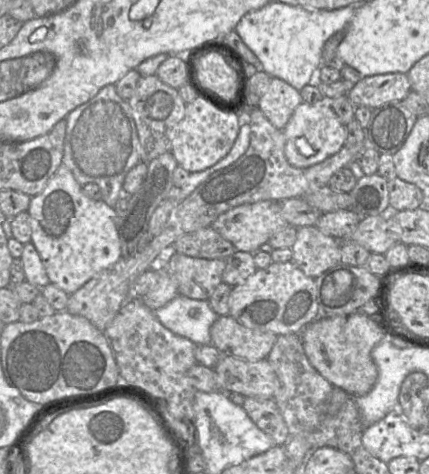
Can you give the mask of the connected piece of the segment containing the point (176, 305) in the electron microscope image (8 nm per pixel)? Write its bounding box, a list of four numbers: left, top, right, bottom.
[154,295,219,345]

